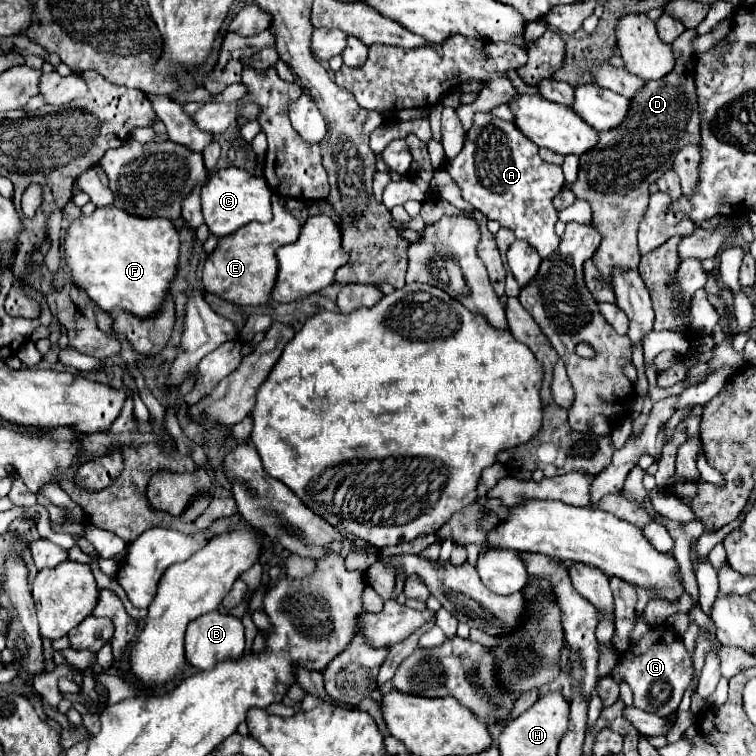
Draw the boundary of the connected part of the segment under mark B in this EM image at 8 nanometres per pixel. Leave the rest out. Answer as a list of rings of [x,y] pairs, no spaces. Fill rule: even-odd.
[[[211,611],[205,613],[197,619],[193,619],[187,625],[187,635],[185,635],[185,657],[187,661],[199,669],[199,671],[207,671],[213,669],[217,663],[225,661],[225,659],[241,659],[245,649],[245,635],[243,635],[243,623],[239,617],[231,615],[231,613],[219,613],[219,611]]]

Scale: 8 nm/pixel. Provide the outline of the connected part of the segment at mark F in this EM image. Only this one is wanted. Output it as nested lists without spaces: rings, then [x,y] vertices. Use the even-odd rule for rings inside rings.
[[[113,205],[97,207],[91,215],[81,215],[73,219],[67,227],[67,235],[63,239],[63,267],[71,271],[73,283],[79,285],[103,311],[125,309],[137,317],[149,317],[161,309],[161,301],[165,293],[171,291],[171,283],[177,271],[179,259],[179,233],[163,217],[135,217],[123,209]]]

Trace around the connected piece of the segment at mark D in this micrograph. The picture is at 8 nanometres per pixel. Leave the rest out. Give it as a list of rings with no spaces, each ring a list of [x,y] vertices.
[[[695,31],[681,33],[673,43],[675,67],[659,81],[645,81],[645,85],[631,97],[631,107],[625,121],[609,131],[599,131],[595,147],[579,157],[579,173],[575,183],[565,187],[575,193],[579,201],[587,201],[593,211],[593,225],[603,235],[599,249],[593,255],[593,265],[609,287],[617,269],[637,269],[637,227],[649,205],[649,185],[659,175],[671,169],[673,155],[685,143],[699,141],[699,111],[693,81],[695,55],[691,53],[691,39]]]

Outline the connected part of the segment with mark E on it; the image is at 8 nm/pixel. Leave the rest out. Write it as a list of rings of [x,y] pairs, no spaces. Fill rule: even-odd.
[[[283,200],[272,203],[272,210],[273,218],[269,223],[247,223],[239,231],[219,239],[213,253],[207,255],[203,267],[201,281],[207,293],[235,305],[265,305],[269,301],[269,291],[273,289],[273,279],[277,277],[277,259],[273,259],[273,251],[297,239],[301,229],[301,221],[287,211]]]

